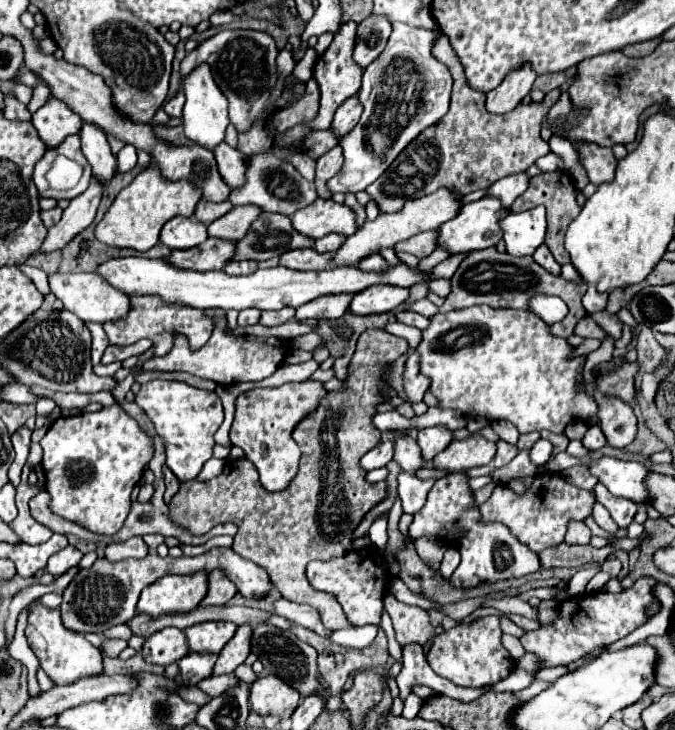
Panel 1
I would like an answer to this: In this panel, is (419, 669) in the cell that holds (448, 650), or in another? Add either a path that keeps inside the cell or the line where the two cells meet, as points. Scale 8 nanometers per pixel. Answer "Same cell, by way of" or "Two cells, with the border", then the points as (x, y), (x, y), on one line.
Two cells, with the border (426, 655), (430, 667), (440, 677), (444, 677), (444, 679), (450, 680), (452, 683), (462, 687), (485, 688)

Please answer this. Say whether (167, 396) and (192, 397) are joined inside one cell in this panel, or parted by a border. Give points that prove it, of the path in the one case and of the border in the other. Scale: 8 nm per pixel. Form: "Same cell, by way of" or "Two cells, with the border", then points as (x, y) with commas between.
Same cell, by way of (166, 394), (190, 391)

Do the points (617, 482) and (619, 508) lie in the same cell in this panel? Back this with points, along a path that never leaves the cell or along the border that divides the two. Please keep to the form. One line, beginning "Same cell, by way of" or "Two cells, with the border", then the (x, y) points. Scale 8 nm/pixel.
Two cells, with the border (599, 482), (606, 486), (606, 489), (612, 495), (627, 497), (640, 505)

